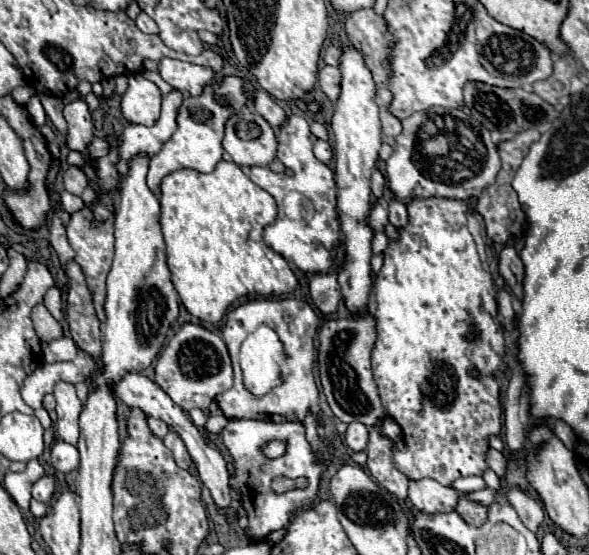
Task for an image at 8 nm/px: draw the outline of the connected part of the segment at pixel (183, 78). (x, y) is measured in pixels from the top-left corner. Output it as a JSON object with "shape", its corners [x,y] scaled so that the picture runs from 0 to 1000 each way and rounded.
{"shape":[[[292,105],[272,108],[272,137],[299,162],[340,173],[350,151],[363,144],[363,126],[353,119],[336,119],[323,112],[306,112]]]}

